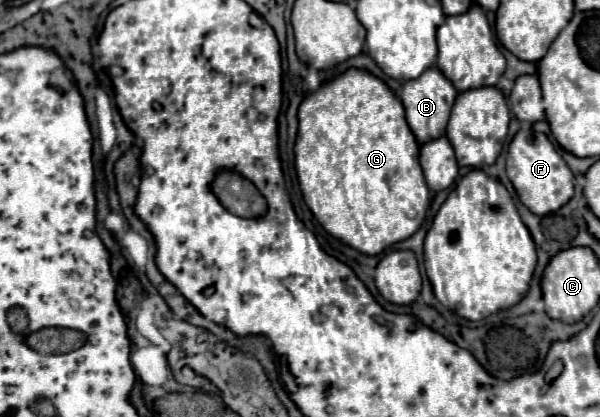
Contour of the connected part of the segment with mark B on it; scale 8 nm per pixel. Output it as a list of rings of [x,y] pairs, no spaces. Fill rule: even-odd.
[[[436,66],[422,72],[422,76],[418,76],[418,80],[408,80],[402,86],[400,100],[406,108],[406,120],[420,144],[428,142],[432,138],[438,138],[446,132],[446,122],[450,118],[450,108],[454,104],[456,94],[458,94],[456,88],[450,84],[450,80]]]

